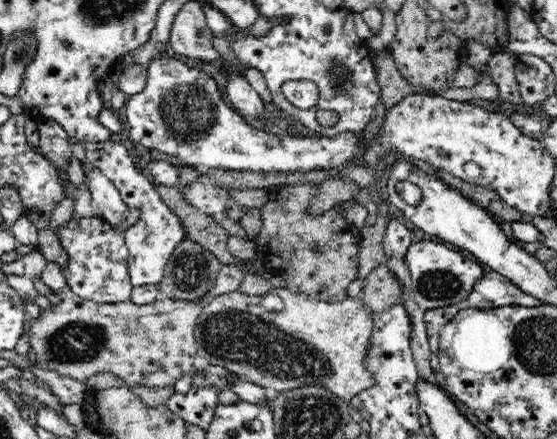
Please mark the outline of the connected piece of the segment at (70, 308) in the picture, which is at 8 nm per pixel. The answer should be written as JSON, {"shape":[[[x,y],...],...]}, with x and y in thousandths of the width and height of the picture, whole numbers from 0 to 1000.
{"shape":[[[397,604],[390,617],[386,647],[370,674],[352,686],[318,686],[287,677],[276,688],[260,695],[241,692],[235,683],[214,690],[176,692],[163,683],[151,683],[133,670],[124,651],[104,661],[111,681],[108,692],[90,695],[90,702],[74,704],[66,727],[56,727],[54,788],[63,806],[65,831],[83,843],[99,843],[111,856],[153,870],[162,856],[180,847],[201,847],[223,866],[226,879],[312,879],[330,852],[345,852],[346,829],[357,822],[354,806],[354,774],[350,772],[350,743],[359,711],[379,681],[411,663],[427,665],[431,642],[442,624],[431,608]]]}

